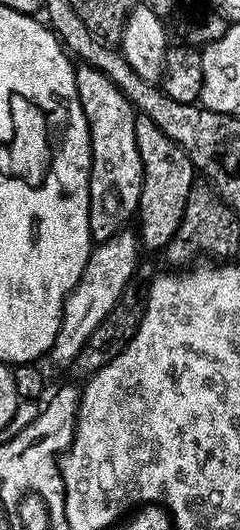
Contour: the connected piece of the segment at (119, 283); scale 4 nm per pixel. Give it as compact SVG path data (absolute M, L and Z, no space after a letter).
M129 227L111 235L111 239L92 246L79 283L63 303L59 331L55 335L55 343L48 351L48 360L53 360L57 365L72 366L81 348L107 319L111 307L115 307L115 303L119 303L119 299L125 294L127 283L134 280L136 273L133 272L137 269L141 253L143 254L143 246L138 234Z

